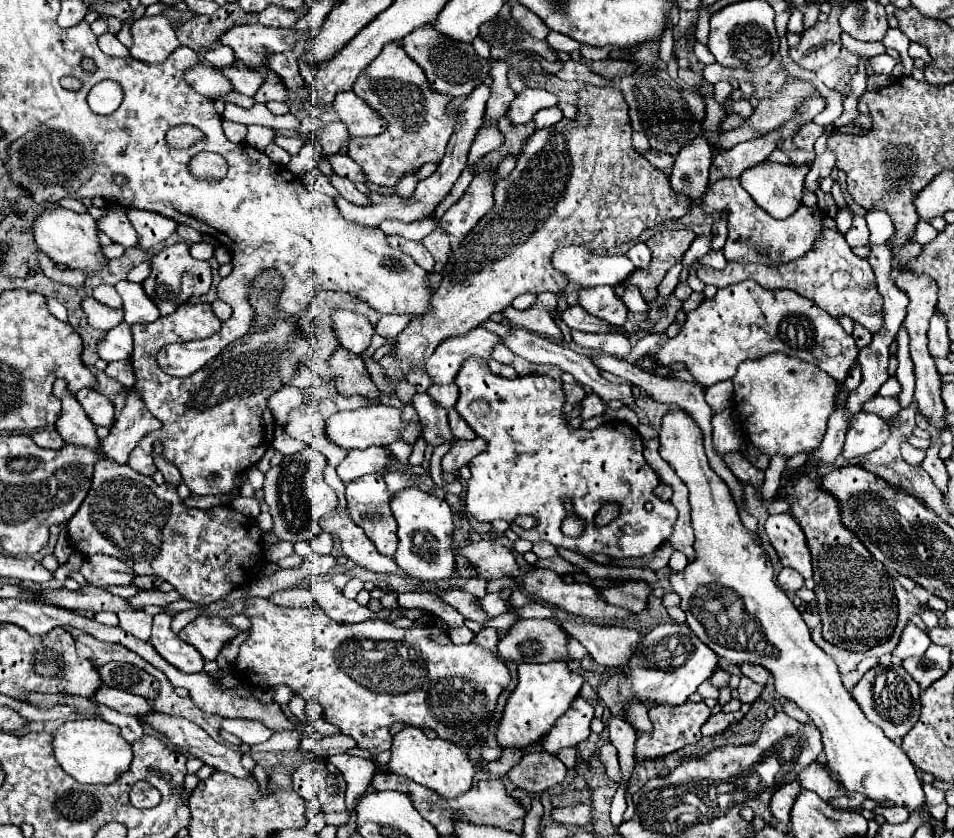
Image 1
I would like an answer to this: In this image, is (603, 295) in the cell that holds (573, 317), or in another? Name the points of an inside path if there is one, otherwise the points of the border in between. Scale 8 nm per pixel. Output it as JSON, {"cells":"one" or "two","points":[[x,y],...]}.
{"cells":"two","points":[[579,305],[581,305],[587,312],[589,312],[589,314],[599,317],[600,319],[606,320],[609,324],[615,326],[624,326]]}

